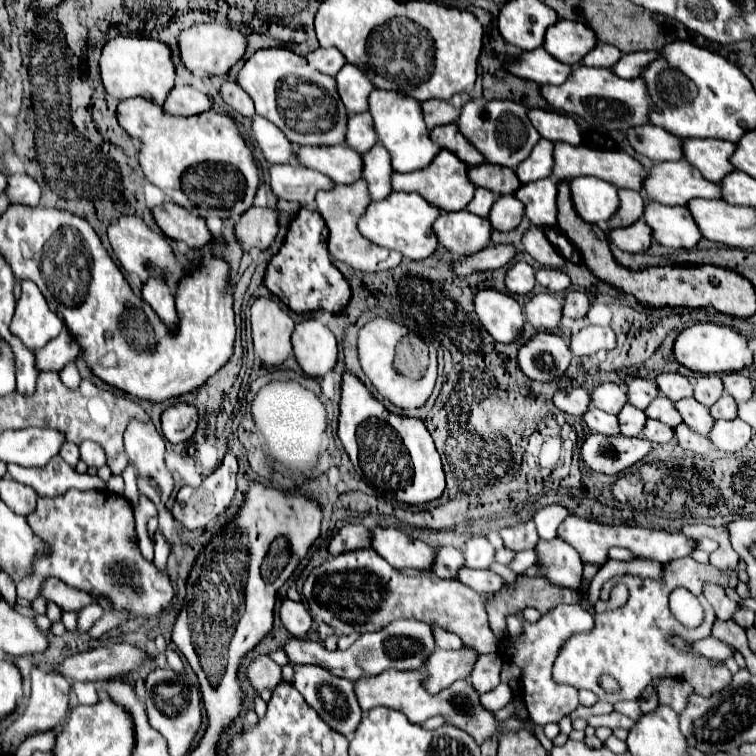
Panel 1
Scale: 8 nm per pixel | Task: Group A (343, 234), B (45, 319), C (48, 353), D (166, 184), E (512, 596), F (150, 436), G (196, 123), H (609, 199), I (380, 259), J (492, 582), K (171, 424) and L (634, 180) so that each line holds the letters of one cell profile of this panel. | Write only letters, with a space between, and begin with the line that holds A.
A I
B
C
D G
E
F
H
J
K
L

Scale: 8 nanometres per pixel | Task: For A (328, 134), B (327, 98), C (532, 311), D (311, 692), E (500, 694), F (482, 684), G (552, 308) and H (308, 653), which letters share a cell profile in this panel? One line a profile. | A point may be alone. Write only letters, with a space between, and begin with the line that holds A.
A B
C G
D
E
F
H

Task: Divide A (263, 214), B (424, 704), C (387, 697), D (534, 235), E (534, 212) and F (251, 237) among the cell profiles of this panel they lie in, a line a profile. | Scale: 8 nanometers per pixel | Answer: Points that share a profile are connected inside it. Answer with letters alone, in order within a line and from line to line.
A F
B C
D
E

